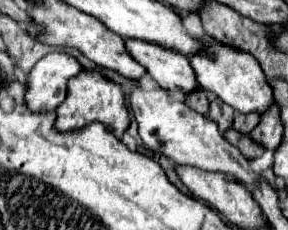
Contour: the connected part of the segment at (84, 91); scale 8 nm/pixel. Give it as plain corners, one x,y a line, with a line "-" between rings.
81,70
77,76
71,78
67,98
57,108
55,128
63,130
63,132
65,130
77,130
77,128
83,128
83,126
87,126
89,122
95,122
95,120
103,122
117,138
121,138
121,134
129,128
129,122
131,122
121,84
109,80
107,76
103,76
97,70

